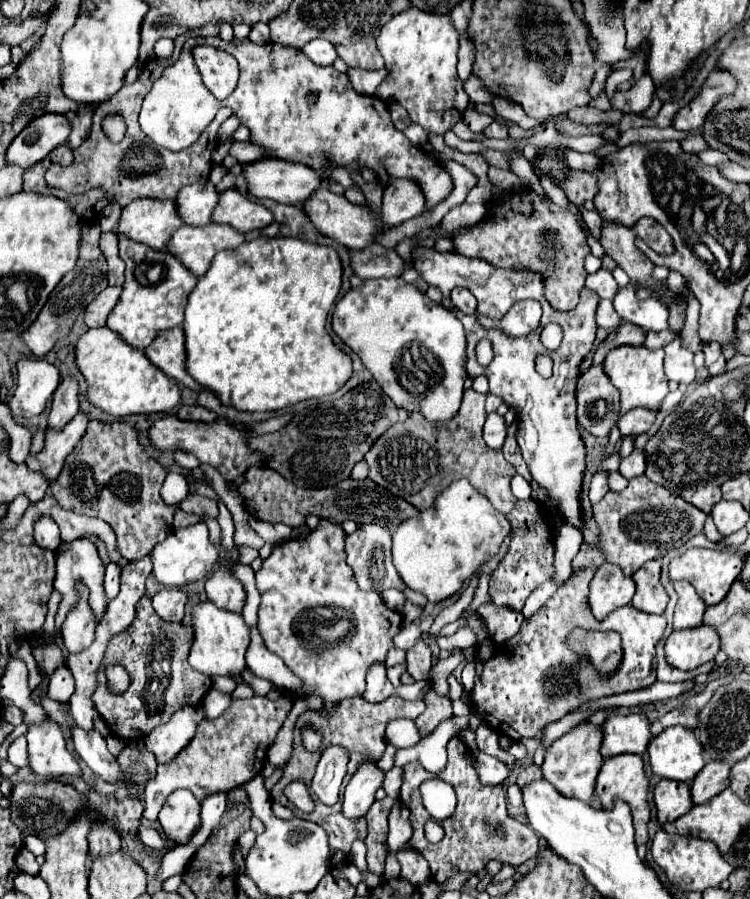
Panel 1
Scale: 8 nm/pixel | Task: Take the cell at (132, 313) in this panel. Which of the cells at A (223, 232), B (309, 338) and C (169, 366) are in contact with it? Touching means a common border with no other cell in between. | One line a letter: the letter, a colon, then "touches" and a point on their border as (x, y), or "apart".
A: touches (181, 263)
B: touches (186, 301)
C: touches (159, 333)

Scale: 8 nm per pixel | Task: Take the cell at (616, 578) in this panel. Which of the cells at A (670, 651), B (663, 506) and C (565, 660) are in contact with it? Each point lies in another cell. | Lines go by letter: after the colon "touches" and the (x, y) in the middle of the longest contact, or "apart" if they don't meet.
A: apart
B: touches (619, 568)
C: touches (589, 603)

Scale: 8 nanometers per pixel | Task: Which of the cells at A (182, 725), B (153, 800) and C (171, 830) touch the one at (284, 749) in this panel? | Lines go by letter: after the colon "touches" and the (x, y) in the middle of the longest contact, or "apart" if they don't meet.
A: apart
B: touches (278, 731)
C: apart

